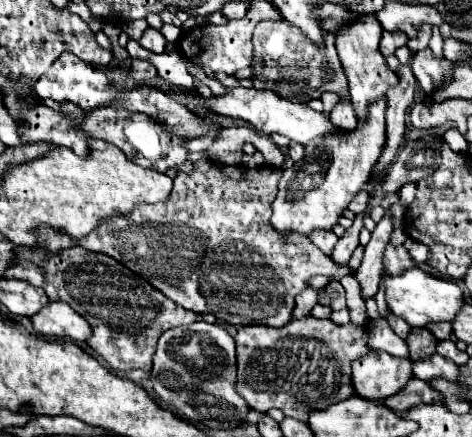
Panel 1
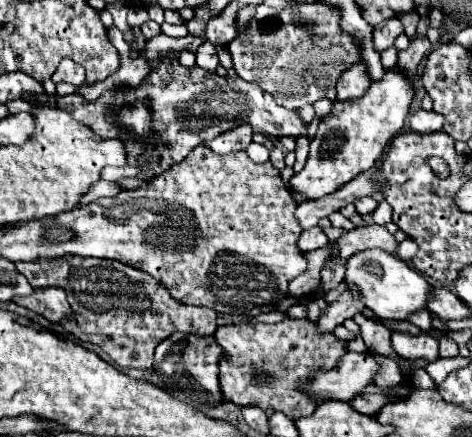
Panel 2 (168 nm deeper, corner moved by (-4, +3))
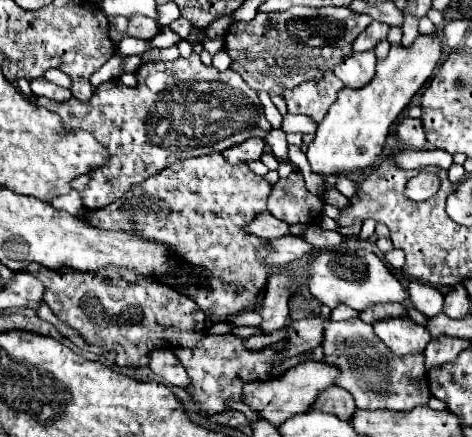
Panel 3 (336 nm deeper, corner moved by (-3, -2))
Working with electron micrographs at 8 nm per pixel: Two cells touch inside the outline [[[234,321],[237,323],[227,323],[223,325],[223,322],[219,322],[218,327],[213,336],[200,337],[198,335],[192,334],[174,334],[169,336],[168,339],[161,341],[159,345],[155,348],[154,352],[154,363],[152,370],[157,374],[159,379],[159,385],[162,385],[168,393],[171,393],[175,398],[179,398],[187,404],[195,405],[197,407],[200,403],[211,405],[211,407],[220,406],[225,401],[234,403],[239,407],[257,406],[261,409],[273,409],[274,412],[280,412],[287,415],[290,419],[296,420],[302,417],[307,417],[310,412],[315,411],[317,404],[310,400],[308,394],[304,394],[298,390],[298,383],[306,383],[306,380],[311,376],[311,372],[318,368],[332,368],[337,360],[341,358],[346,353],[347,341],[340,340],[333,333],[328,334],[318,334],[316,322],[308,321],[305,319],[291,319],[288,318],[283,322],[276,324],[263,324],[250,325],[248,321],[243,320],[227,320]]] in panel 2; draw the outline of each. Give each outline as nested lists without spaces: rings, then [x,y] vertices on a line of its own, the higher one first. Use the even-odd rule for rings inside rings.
[[[288,318],[283,322],[276,324],[263,324],[259,323],[258,325],[250,325],[248,321],[243,320],[227,320],[234,321],[237,323],[227,323],[227,325],[223,325],[223,322],[219,322],[218,327],[215,331],[214,342],[217,343],[217,346],[222,349],[222,356],[218,363],[219,368],[219,385],[221,389],[221,395],[224,397],[224,402],[228,401],[238,405],[239,407],[248,407],[248,406],[257,406],[261,409],[273,409],[274,412],[280,412],[284,415],[287,415],[290,419],[296,420],[302,417],[307,417],[310,412],[315,411],[317,408],[317,404],[310,400],[308,394],[304,394],[298,390],[298,383],[306,383],[306,380],[311,376],[311,372],[318,368],[332,368],[334,364],[337,363],[337,360],[341,358],[346,353],[346,346],[348,345],[347,341],[340,340],[333,333],[328,334],[318,334],[316,322],[308,321],[305,319],[291,319]]]
[[[174,334],[155,348],[152,370],[158,376],[159,385],[175,398],[195,407],[200,403],[211,407],[220,406],[224,403],[219,385],[218,363],[221,356],[222,349],[214,342],[213,336]]]

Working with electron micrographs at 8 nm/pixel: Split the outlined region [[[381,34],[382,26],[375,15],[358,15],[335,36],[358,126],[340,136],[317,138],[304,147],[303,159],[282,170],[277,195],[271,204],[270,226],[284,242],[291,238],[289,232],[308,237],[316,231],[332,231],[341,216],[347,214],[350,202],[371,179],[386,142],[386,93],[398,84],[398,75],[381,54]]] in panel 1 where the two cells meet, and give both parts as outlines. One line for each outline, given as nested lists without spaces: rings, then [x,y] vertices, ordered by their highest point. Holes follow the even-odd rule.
[[[358,15],[335,36],[336,50],[348,81],[350,101],[356,118],[362,122],[368,119],[369,105],[372,101],[381,101],[386,97],[388,88],[398,84],[398,75],[387,66],[386,59],[381,54],[381,34],[382,26],[375,15]]]
[[[385,98],[372,101],[366,121],[358,121],[358,126],[340,136],[317,138],[304,147],[303,159],[282,170],[270,219],[270,226],[280,234],[282,241],[291,238],[289,232],[308,237],[316,231],[332,231],[341,216],[347,214],[350,202],[365,189],[382,154],[386,142],[385,110]]]

